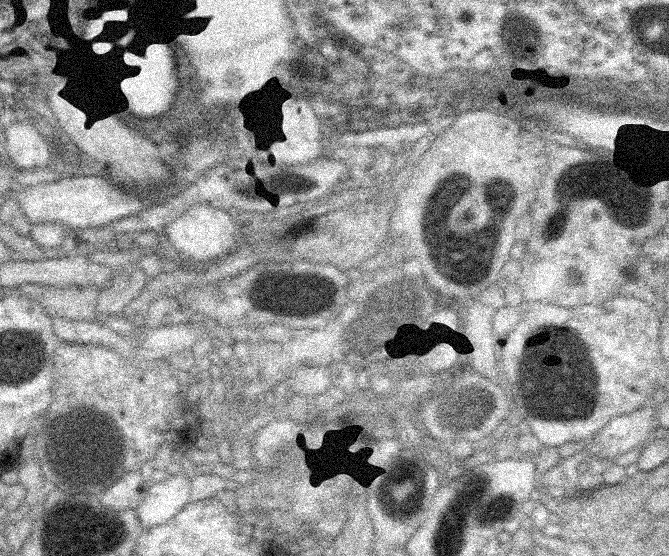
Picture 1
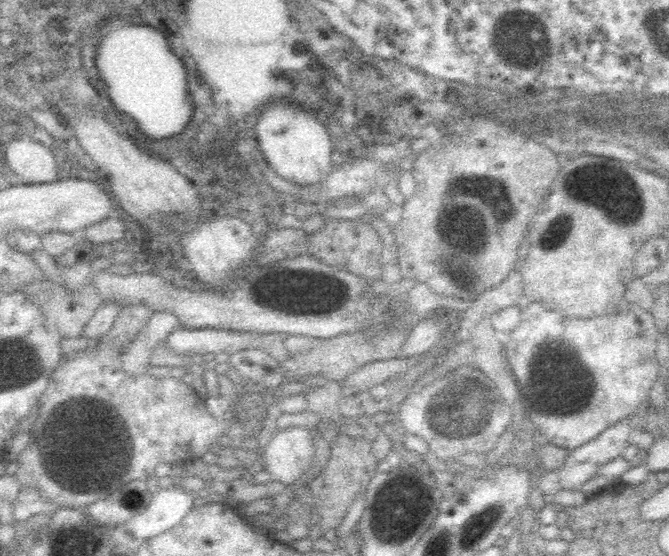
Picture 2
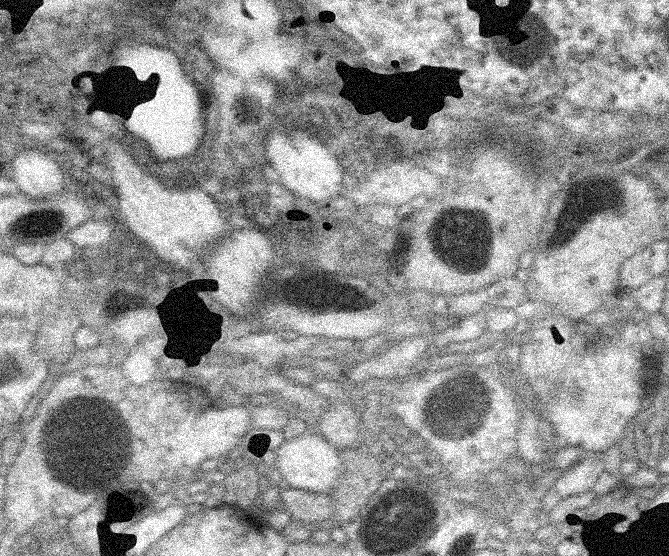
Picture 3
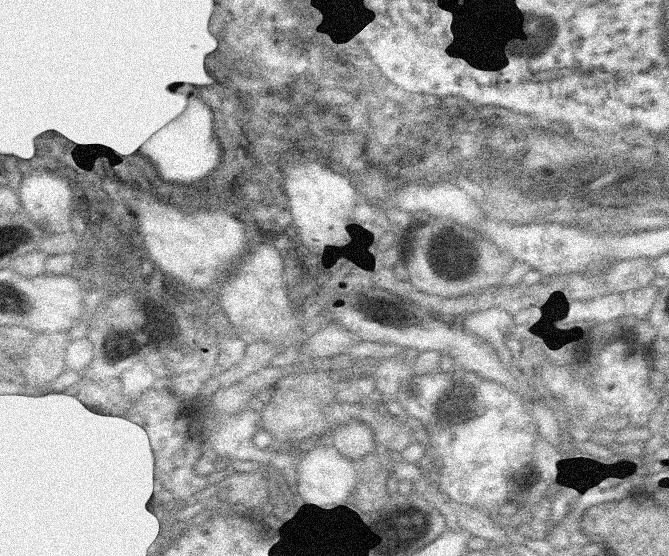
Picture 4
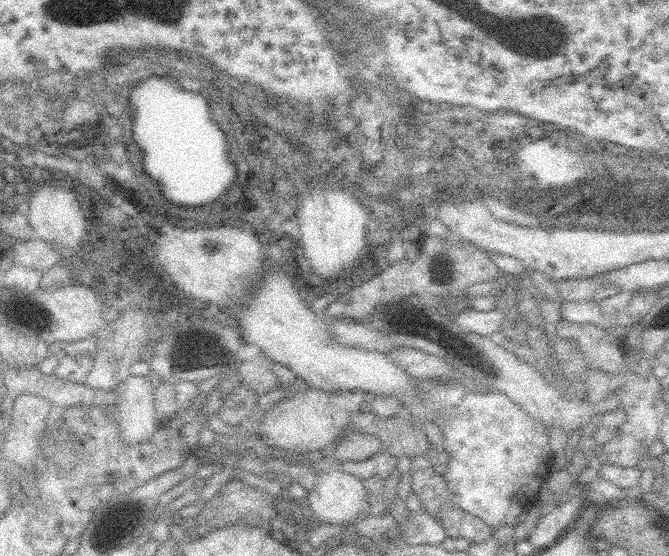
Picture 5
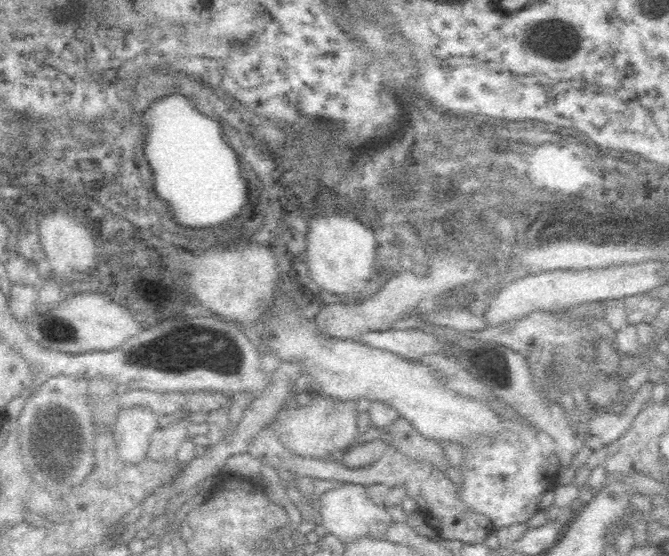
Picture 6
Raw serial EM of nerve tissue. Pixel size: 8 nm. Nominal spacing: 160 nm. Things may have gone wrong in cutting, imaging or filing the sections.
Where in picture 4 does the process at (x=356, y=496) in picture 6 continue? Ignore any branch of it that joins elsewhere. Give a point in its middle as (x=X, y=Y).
(x=325, y=479)

